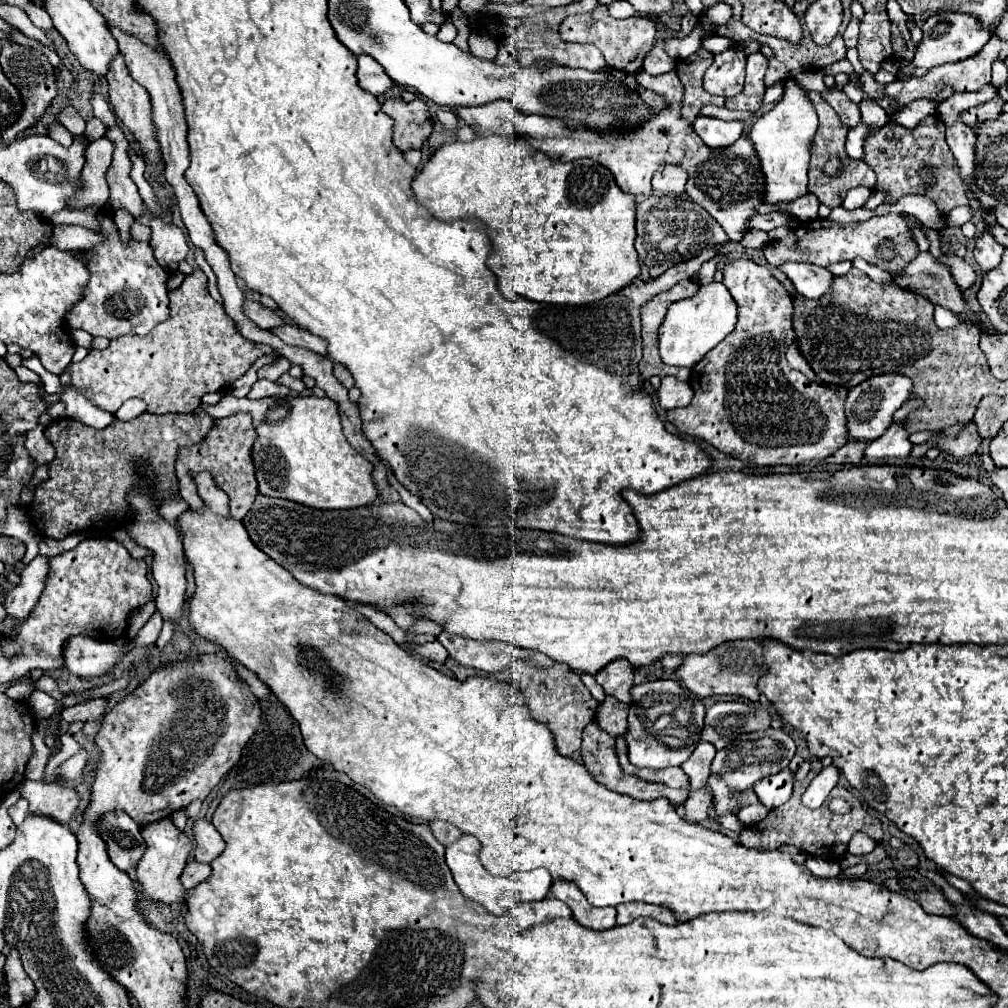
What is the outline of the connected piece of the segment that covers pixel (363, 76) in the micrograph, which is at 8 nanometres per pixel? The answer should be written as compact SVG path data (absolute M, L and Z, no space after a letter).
M366 54L358 56L358 82L360 88L364 88L374 96L384 94L394 84L392 78L386 74L386 70L372 56Z

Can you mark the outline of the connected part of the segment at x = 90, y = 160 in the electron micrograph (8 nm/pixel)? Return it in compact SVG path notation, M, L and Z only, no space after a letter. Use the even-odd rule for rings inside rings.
M98 138L86 148L86 164L80 174L80 188L67 199L72 210L88 206L104 206L110 198L110 188L106 182L106 170L112 162L114 144L108 138Z

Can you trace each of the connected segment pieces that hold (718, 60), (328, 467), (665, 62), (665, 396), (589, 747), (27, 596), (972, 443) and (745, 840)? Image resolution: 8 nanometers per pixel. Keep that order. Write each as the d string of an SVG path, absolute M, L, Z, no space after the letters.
M728 48L714 54L714 62L704 74L704 88L716 96L736 96L744 88L744 68L746 56L738 48Z
M224 394L216 406L200 406L196 412L204 412L210 418L224 418L236 412L250 412L254 418L254 430L258 438L252 448L252 458L256 466L258 478L258 492L274 498L288 498L292 502L322 508L322 510L346 510L372 504L378 498L378 490L372 482L374 464L368 462L360 452L356 452L342 434L342 424L338 416L338 406L330 398L316 398L316 396L288 396L288 398L236 398L232 394Z
M664 32L656 34L654 48L650 50L650 56L646 56L644 66L642 66L644 72L648 72L652 76L658 76L662 72L666 74L666 72L670 72L670 70L676 68L676 60L670 58L670 56L666 56L666 52L664 52L664 40L666 38L668 38L668 34L664 34Z
M668 376L668 378L662 378L662 384L660 384L656 396L658 396L660 408L672 410L672 408L688 406L694 392L692 392L688 382L680 382L674 376Z
M592 722L586 726L584 730L584 738L582 738L582 748L580 748L580 762L588 768L588 772L594 776L594 780L598 780L600 784L604 784L608 790L614 790L618 794L626 794L630 798L638 798L638 800L654 800L654 798L668 798L672 806L684 804L686 800L686 790L672 790L666 788L664 784L656 784L656 782L646 782L638 776L630 776L620 768L618 756L616 756L616 740L610 738L606 732L600 732L598 724Z
M36 556L20 574L22 582L6 594L4 608L6 616L22 624L32 612L38 596L42 594L42 586L46 586L46 572L50 570L46 556Z
M970 422L958 436L936 434L936 436L932 438L932 442L914 446L914 448L910 450L910 458L924 458L924 454L926 454L930 448L938 448L940 452L946 452L946 454L954 456L956 460L960 460L960 458L972 456L972 454L978 450L980 442L982 442L982 436L978 434L976 424Z
M812 764L812 768L810 768L810 772L808 772L808 776L804 778L804 780L796 780L794 782L794 794L792 794L792 798L786 802L786 804L782 804L780 808L774 808L774 810L770 810L768 812L768 816L762 820L762 822L758 822L758 824L754 824L754 826L746 826L742 832L740 832L740 844L744 846L744 848L780 848L780 846L784 846L784 844L792 844L792 846L796 846L796 848L800 848L800 850L804 850L806 854L810 854L810 856L832 856L832 858L842 858L844 854L846 854L846 848L848 848L848 842L850 842L850 838L856 834L856 832L864 832L864 834L868 834L874 842L880 842L882 840L882 824L880 824L880 820L878 818L874 818L874 816L870 816L862 806L858 806L858 808L853 808L853 814L832 814L830 810L828 810L828 802L832 800L832 798L837 797L837 787L842 787L837 785L828 795L826 801L824 802L824 806L822 808L818 808L818 810L810 810L810 808L806 808L806 806L802 806L800 804L800 798L802 798L802 794L804 794L804 790L808 788L808 784L814 780L814 776L818 774L822 770L822 764Z

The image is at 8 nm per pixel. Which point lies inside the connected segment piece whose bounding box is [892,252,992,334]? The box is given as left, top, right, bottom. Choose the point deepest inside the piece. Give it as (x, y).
(923, 275)

